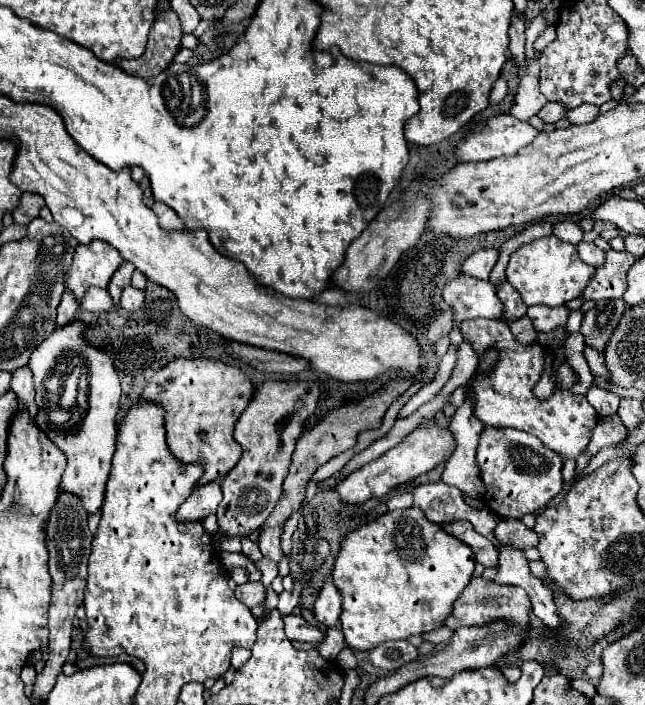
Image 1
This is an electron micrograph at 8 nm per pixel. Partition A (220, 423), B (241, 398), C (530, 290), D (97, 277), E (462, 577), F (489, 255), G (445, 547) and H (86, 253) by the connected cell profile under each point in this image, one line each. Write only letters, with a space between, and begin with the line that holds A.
A B
C
D H
E G
F

